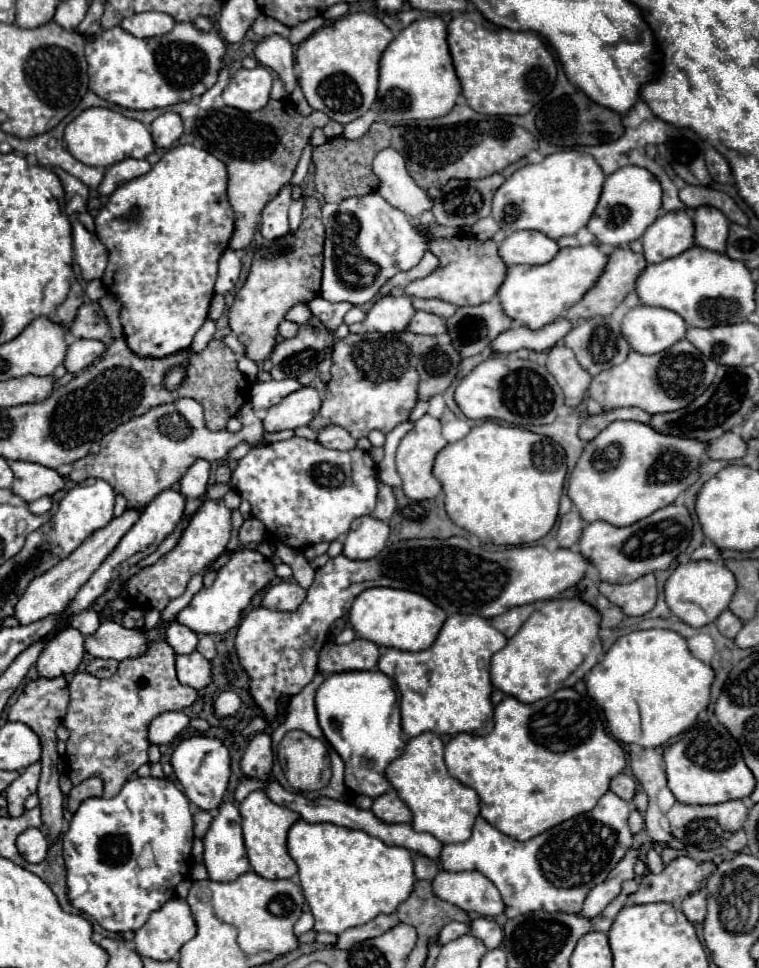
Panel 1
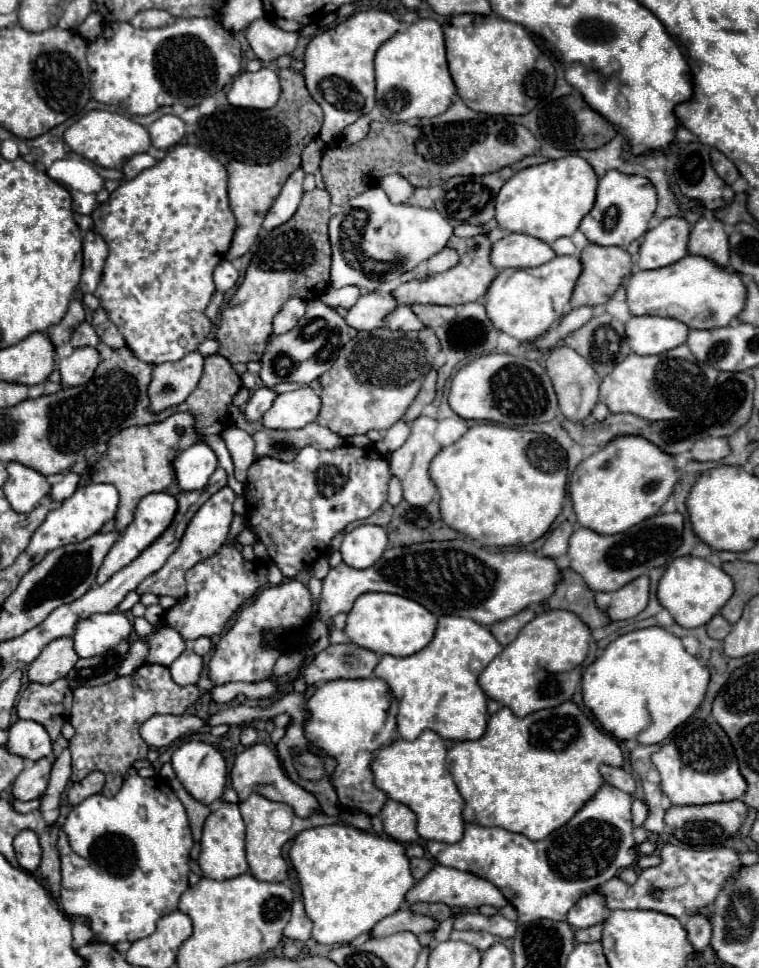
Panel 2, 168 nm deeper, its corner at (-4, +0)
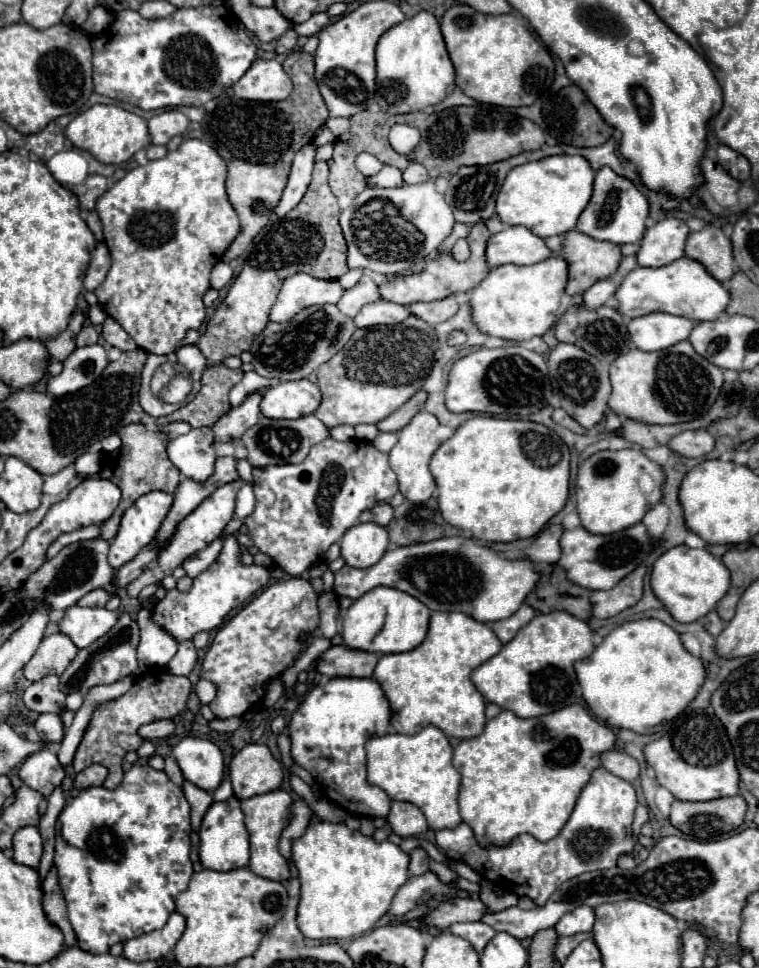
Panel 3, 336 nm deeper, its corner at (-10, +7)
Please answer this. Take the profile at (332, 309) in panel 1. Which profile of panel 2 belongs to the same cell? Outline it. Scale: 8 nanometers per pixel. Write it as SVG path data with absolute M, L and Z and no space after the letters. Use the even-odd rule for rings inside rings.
M342 287L342 289L328 289L322 297L320 297L320 301L324 303L324 305L328 305L330 309L336 309L336 307L344 307L344 309L350 309L352 305L356 305L356 301L360 299L360 295L362 295L362 291L358 289L358 287Z

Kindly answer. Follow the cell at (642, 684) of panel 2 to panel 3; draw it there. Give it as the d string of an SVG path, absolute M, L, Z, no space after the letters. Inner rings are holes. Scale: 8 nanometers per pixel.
M634 620L614 628L588 658L574 664L574 670L582 688L582 698L600 720L610 728L628 728L638 734L646 732L646 735L659 731L663 722L676 718L696 698L706 676L702 660L692 656L682 646L678 632L660 620Z

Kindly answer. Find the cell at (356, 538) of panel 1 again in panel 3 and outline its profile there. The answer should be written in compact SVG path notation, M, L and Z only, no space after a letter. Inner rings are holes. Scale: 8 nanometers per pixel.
M374 522L356 524L342 536L340 548L348 566L368 568L374 566L388 550L388 532Z

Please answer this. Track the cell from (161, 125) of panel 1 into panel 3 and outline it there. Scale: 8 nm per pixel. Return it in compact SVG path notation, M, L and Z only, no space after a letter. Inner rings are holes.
M166 110L148 120L148 134L152 144L168 144L176 134L188 130L188 118L180 110Z

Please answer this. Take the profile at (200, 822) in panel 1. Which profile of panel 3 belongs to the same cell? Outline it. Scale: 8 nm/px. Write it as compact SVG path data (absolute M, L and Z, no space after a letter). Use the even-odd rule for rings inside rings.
M184 782L184 794L186 794L186 800L190 802L190 818L192 818L192 830L200 830L200 822L204 818L204 812L208 810L208 806L212 804L212 794L190 784L190 782Z

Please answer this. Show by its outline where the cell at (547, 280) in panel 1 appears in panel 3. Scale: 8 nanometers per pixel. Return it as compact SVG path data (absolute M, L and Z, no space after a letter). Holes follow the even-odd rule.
M552 256L532 266L506 264L492 268L470 294L474 324L488 336L504 338L516 344L534 336L544 336L556 322L560 298L566 286L566 274L568 270L562 256Z

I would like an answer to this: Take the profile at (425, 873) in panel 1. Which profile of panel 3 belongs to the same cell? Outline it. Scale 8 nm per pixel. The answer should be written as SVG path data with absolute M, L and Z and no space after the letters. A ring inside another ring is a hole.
M416 848L416 850L410 852L410 866L408 866L408 872L410 872L412 876L418 876L418 874L428 872L428 854L426 854L426 850Z

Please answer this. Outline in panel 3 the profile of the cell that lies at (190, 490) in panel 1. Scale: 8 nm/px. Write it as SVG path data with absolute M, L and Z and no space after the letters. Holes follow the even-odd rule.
M192 428L188 434L176 436L166 444L168 458L186 476L204 482L214 472L216 452L210 428Z

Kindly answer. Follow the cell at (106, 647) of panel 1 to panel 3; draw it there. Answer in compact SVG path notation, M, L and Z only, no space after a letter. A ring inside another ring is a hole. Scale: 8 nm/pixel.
M70 606L64 610L62 618L56 622L58 630L66 634L76 648L86 648L94 640L102 638L114 624L118 616L106 608L82 608Z

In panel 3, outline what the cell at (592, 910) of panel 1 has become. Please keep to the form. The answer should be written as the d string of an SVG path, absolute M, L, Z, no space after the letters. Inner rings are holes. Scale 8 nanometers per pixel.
M578 906L574 908L572 912L564 914L558 924L554 926L556 934L558 936L574 936L574 934L580 934L580 932L590 932L592 926L594 926L594 908L590 906Z

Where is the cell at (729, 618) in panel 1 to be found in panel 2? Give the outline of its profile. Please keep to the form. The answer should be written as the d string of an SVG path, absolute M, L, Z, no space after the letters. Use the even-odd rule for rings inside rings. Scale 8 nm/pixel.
M714 615L714 617L708 621L706 629L708 629L708 635L710 635L712 639L724 639L724 637L732 631L732 625L730 625L728 621L724 621L722 615Z

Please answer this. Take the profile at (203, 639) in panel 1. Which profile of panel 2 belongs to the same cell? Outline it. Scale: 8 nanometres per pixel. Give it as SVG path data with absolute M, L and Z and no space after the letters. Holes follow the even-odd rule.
M200 637L200 639L192 641L190 647L192 647L192 651L194 651L196 655L202 655L202 657L204 657L206 653L210 653L210 649L212 649L212 641L210 641L208 637Z

